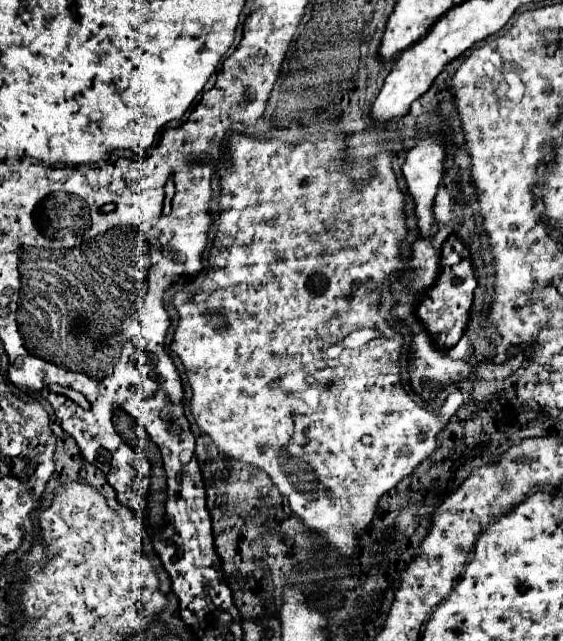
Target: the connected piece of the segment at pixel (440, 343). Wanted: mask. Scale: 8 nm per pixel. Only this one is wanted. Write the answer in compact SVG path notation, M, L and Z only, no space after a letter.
M445 241L441 247L441 271L437 283L425 293L423 301L415 307L415 315L421 319L431 339L437 341L437 347L451 349L461 339L465 325L469 321L469 311L473 303L473 291L477 287L477 277L471 265L467 247L461 241Z

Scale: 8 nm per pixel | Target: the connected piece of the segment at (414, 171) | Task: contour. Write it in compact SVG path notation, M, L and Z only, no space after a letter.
M429 137L417 143L415 149L407 153L403 175L409 193L415 201L415 217L419 231L431 231L433 225L433 199L443 177L445 147L437 137Z

